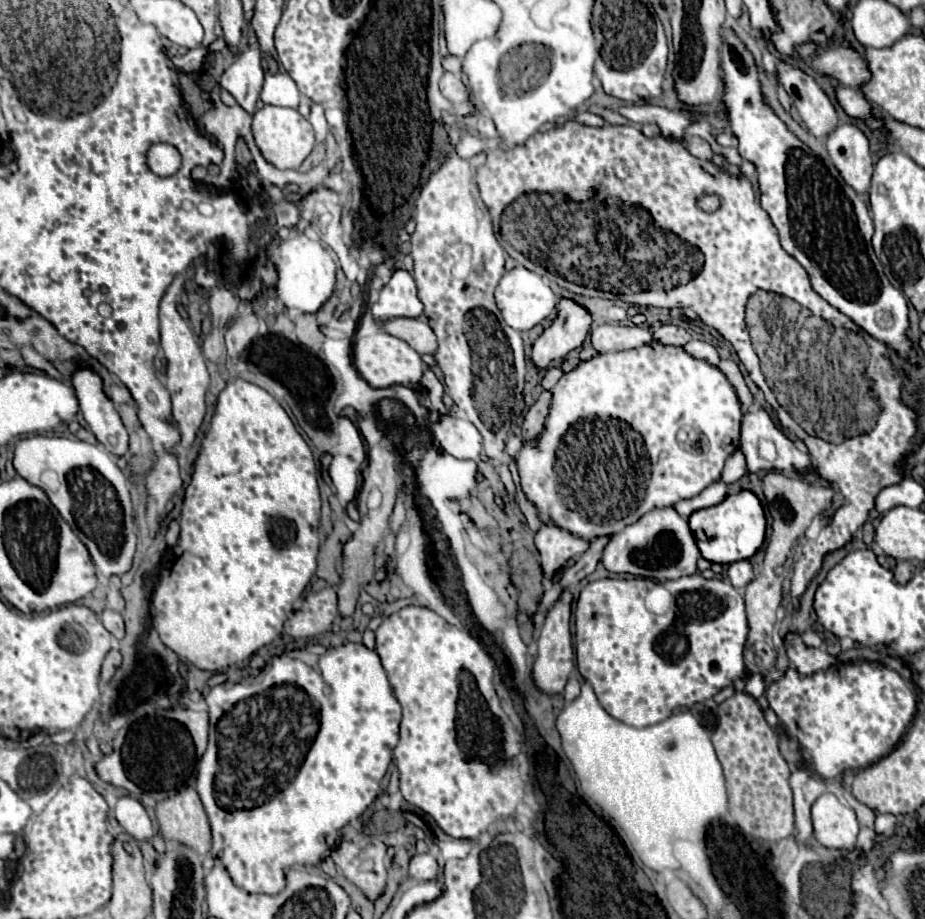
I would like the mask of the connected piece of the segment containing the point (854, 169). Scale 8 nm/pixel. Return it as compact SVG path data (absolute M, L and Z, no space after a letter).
M837 124L837 128L827 136L827 150L843 180L857 194L865 194L873 176L867 136L855 124Z

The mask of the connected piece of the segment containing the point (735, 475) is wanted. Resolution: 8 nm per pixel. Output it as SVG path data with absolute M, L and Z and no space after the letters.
M737 450L733 456L729 456L729 460L725 460L725 468L721 474L721 480L725 484L733 484L737 482L741 476L745 474L745 456L741 450Z

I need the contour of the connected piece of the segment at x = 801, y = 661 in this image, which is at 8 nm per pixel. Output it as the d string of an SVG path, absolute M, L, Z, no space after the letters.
M793 648L793 652L787 652L787 656L803 676L819 670L829 670L835 664L835 658L829 652L819 652L815 648Z

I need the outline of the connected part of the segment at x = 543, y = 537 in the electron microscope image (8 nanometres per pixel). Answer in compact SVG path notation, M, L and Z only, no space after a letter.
M543 522L535 534L535 546L541 554L545 580L551 580L553 572L565 568L569 560L579 558L589 548L589 542L559 528L555 522Z

